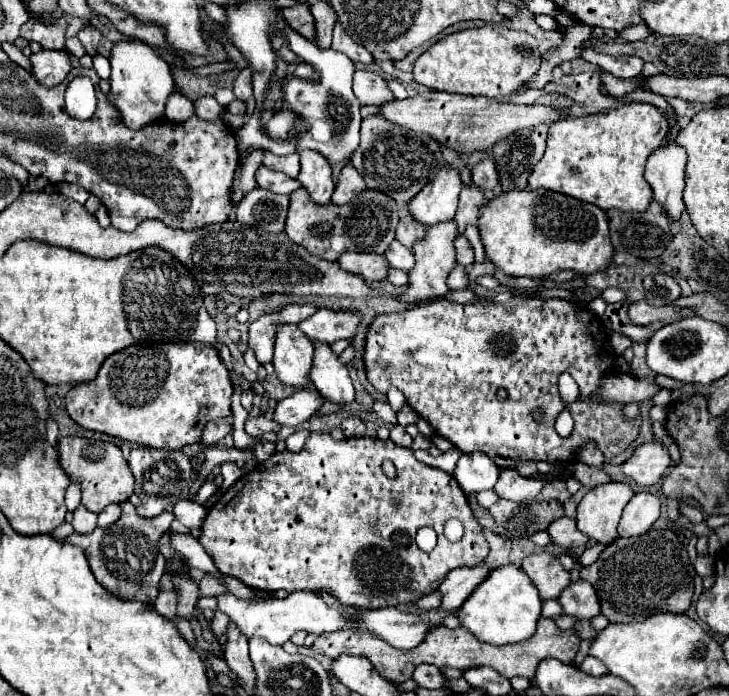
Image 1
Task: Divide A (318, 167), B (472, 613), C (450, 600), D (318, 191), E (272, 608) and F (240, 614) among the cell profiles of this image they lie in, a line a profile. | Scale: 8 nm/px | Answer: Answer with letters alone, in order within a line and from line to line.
A D
B
C
E F

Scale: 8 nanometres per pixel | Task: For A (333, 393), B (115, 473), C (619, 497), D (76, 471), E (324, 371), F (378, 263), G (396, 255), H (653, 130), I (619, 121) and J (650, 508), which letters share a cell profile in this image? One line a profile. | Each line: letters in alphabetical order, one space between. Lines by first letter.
A E
B D
C
F
G
H I
J

